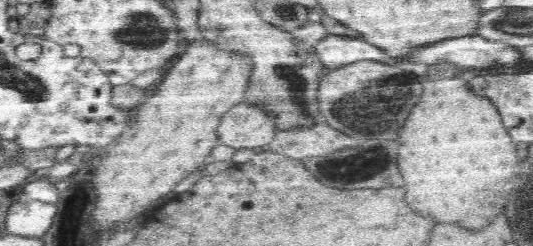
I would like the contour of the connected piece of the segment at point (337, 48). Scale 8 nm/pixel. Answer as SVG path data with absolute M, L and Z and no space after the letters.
M326 35L325 39L318 41L312 48L312 53L317 53L321 63L331 69L361 61L361 59L373 59L383 63L399 63L401 59L393 59L389 55L383 55L381 49L365 43L359 37L341 37L341 35Z

